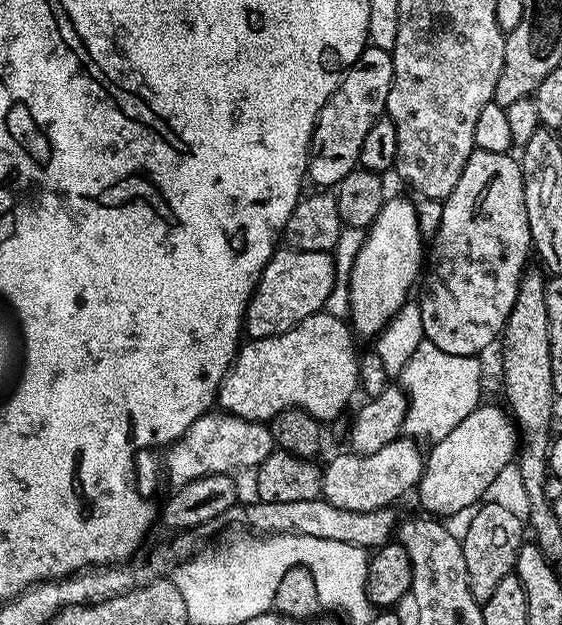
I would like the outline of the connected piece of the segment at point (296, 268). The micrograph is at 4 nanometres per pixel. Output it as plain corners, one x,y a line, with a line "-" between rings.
278,247
262,270
253,297
249,300
243,325
244,335
251,340
262,340
291,330
303,322
303,318
322,311
331,290
338,283
337,263
330,253

